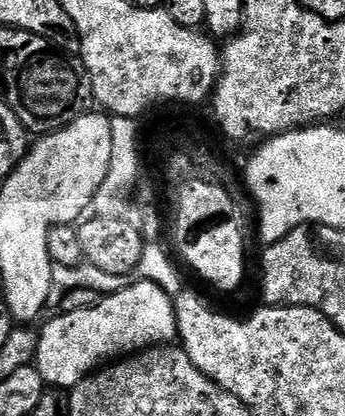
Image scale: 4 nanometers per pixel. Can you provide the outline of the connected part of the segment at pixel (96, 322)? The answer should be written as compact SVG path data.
M136 280L126 289L106 294L96 301L99 302L88 309L71 309L53 318L41 329L33 365L43 376L44 386L56 385L59 389L70 391L100 367L116 359L176 340L175 302L162 285Z

